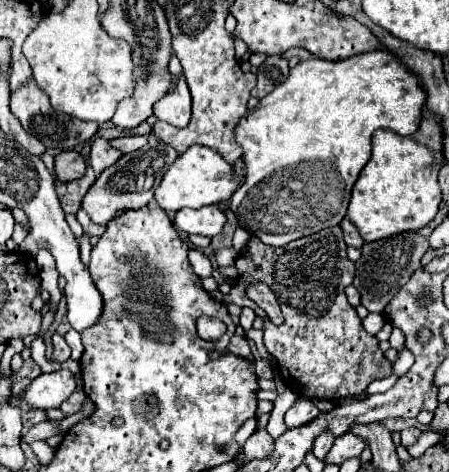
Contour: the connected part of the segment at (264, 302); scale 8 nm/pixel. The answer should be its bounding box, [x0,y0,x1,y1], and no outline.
[247,282,283,324]

